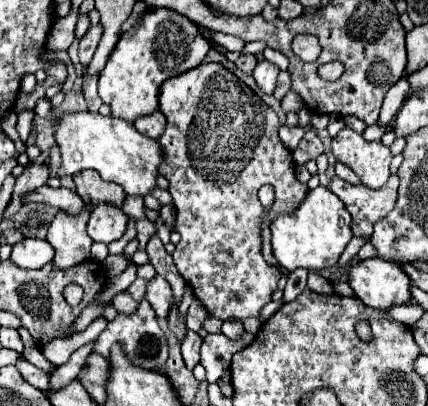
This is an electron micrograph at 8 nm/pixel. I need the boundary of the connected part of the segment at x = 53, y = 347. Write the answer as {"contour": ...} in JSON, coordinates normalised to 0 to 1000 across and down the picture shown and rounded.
{"contour":[[[224,783],[201,813],[182,818],[182,823],[164,823],[150,833],[126,833],[121,842],[112,842],[107,852],[98,852],[98,872],[126,897],[126,901],[145,901],[159,892],[164,872],[173,862],[182,862],[187,852],[215,842],[220,833],[229,833],[229,823],[243,813],[243,803],[252,798],[248,783]]]}

